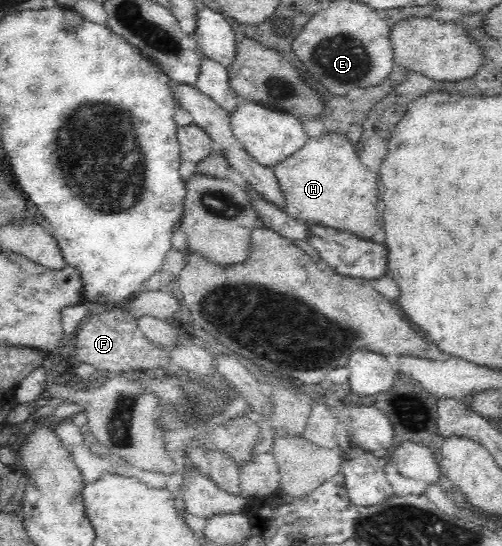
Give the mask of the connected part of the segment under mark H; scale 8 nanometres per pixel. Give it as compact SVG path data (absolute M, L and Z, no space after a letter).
M326 132L308 138L307 143L285 161L274 166L274 174L285 196L282 209L307 225L328 225L371 240L381 229L377 215L377 183L375 171L365 169L357 155L358 145L339 132Z

